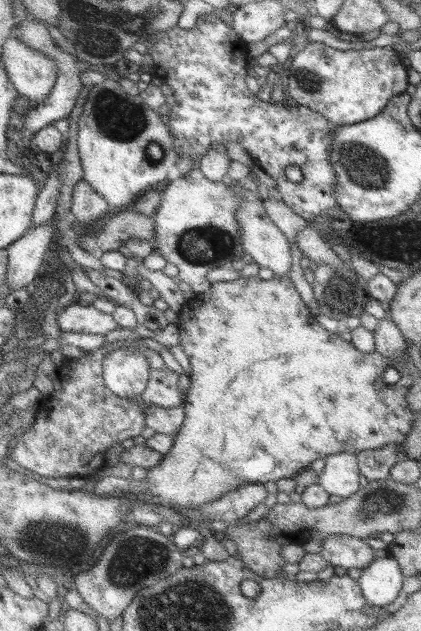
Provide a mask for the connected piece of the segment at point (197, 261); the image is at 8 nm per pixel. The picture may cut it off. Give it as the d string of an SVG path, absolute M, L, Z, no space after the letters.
M193 169L170 181L161 194L159 210L151 218L155 226L154 250L179 269L178 279L187 283L195 292L208 289L205 275L213 267L230 265L243 254L241 228L237 210L241 206L239 196L224 181L212 182L199 169Z

